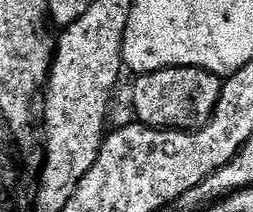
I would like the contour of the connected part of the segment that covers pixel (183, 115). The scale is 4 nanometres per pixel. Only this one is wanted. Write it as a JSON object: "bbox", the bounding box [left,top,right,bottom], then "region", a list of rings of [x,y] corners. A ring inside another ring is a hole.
{"bbox":[135,66,223,130],"region":[[[192,66],[165,68],[152,74],[141,74],[135,81],[135,114],[140,123],[156,130],[199,130],[206,126],[223,91],[220,75]]]}

